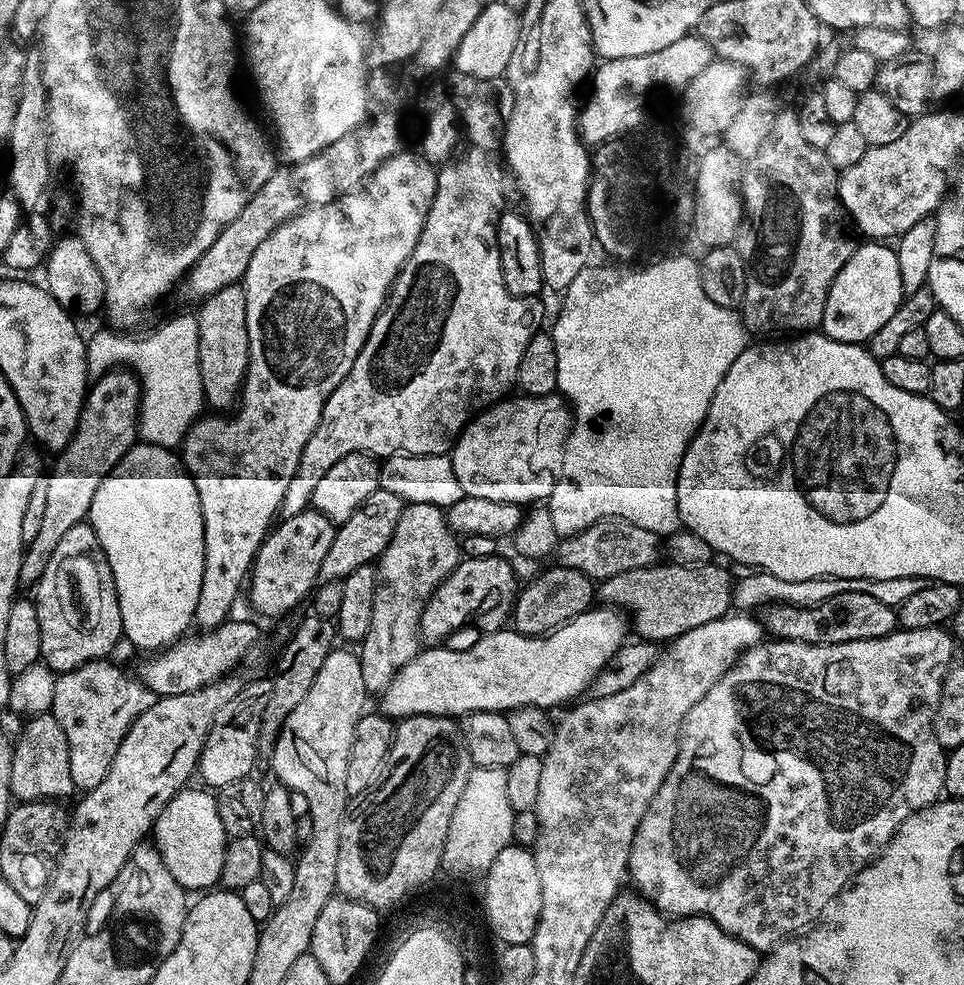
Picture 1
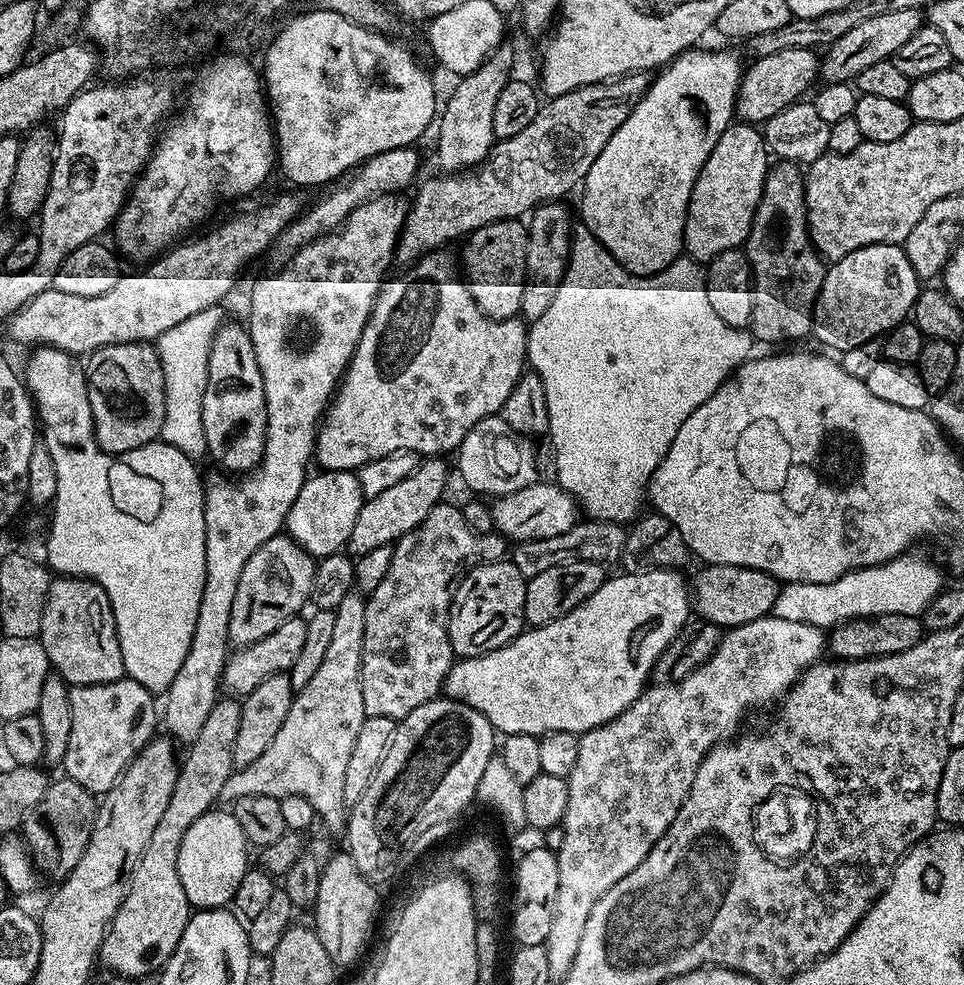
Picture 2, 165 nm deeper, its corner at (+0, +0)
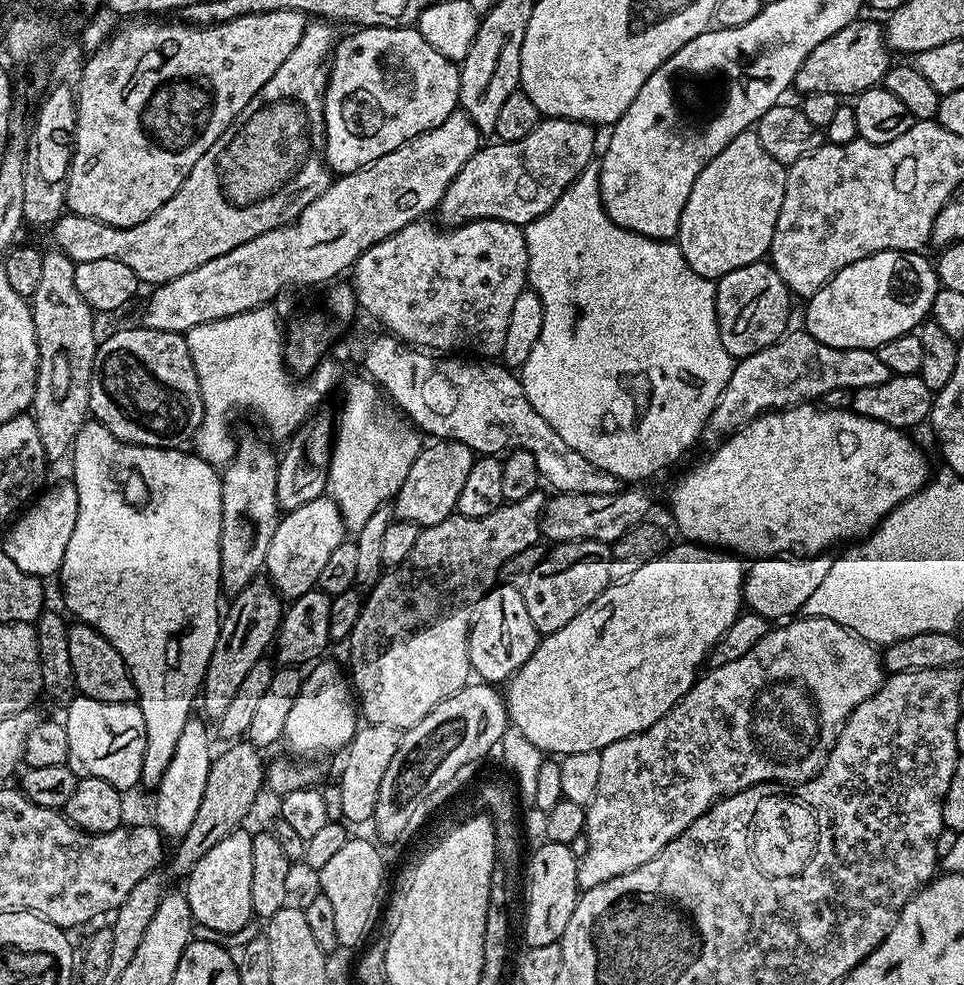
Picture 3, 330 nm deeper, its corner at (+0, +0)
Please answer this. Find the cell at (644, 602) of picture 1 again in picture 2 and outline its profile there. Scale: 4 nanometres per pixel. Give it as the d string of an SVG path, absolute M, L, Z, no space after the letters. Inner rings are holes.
M709 564L701 569L690 580L690 604L699 619L717 624L721 630L737 628L769 615L782 587L781 581L769 572L746 566Z

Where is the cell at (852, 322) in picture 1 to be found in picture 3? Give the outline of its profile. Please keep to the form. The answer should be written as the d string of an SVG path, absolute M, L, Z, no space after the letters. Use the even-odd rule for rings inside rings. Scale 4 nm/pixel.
M879 252L870 254L858 262L850 262L838 274L834 274L813 296L807 297L808 309L804 312L803 331L818 342L835 348L881 348L890 338L898 338L907 332L916 332L931 313L932 303L938 291L938 277L933 261L920 252Z

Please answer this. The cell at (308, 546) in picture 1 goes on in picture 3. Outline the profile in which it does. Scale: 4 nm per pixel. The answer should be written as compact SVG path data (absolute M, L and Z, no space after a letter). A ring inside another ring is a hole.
M257 578L251 584L246 586L244 590L236 596L231 597L230 605L226 608L220 621L220 633L216 639L214 646L214 654L210 654L210 662L208 669L202 681L202 687L198 693L198 708L205 712L203 715L209 721L215 722L222 718L230 702L234 698L238 686L246 679L246 673L254 667L254 662L265 659L266 653L264 652L273 647L276 639L276 631L280 629L280 618L282 615L282 597L267 579Z

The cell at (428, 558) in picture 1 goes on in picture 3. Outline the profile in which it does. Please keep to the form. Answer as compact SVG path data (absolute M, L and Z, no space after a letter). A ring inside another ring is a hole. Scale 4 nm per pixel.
M537 490L534 494L526 494L518 502L505 502L499 508L495 508L486 518L466 518L459 514L448 516L442 522L438 522L429 528L421 528L418 534L418 542L414 542L414 550L410 550L406 562L402 562L396 568L389 568L384 575L370 591L367 593L362 614L358 614L358 622L354 622L354 630L349 634L346 647L348 647L348 660L352 663L352 672L350 668L350 683L354 689L355 699L358 701L358 712L367 723L374 726L394 726L401 730L407 730L418 726L438 702L446 702L450 694L458 694L470 683L470 677L473 675L470 666L470 650L468 649L468 631L472 628L472 617L476 611L476 603L480 601L491 588L495 588L498 583L498 577L506 558L514 558L514 554L522 554L530 546L540 544L542 533L540 530L540 519L544 513L546 496L543 491Z

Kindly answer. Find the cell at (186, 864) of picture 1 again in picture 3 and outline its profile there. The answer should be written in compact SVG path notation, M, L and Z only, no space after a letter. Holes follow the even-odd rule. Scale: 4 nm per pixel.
M237 830L226 834L190 870L186 878L186 895L190 902L193 921L209 927L216 934L240 932L254 920L250 906L250 846L253 833Z

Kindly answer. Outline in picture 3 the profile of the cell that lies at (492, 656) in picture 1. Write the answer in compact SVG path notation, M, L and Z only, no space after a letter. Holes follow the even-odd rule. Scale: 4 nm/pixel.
M707 546L684 547L688 548L682 549L677 556L665 554L657 560L646 562L646 566L642 566L642 570L634 570L634 574L629 580L609 584L605 592L598 594L598 598L594 598L594 602L590 602L590 606L586 606L586 610L582 610L582 614L570 618L570 622L566 622L566 626L562 626L562 630L547 633L537 643L534 654L530 654L528 661L514 673L511 680L507 681L508 692L505 691L503 697L504 705L508 708L511 727L522 730L522 734L526 734L526 738L530 738L530 742L534 742L534 746L538 746L540 752L555 754L560 758L570 754L599 752L601 748L610 746L622 738L630 738L634 734L654 726L654 722L658 722L658 718L667 714L696 685L698 673L705 667L712 649L716 647L722 634L726 634L726 630L730 630L730 626L734 626L734 622L740 617L741 611L745 607L746 564L741 557L735 554L725 554L723 551L713 550Z

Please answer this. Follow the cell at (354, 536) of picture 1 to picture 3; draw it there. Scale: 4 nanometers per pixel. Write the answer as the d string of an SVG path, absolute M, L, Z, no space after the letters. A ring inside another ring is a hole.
M436 440L429 448L428 445L421 447L418 458L414 458L414 466L410 466L410 474L406 474L406 482L402 482L402 486L396 491L395 519L429 528L453 515L456 512L458 494L462 494L462 485L470 474L473 459L472 449L457 440Z

